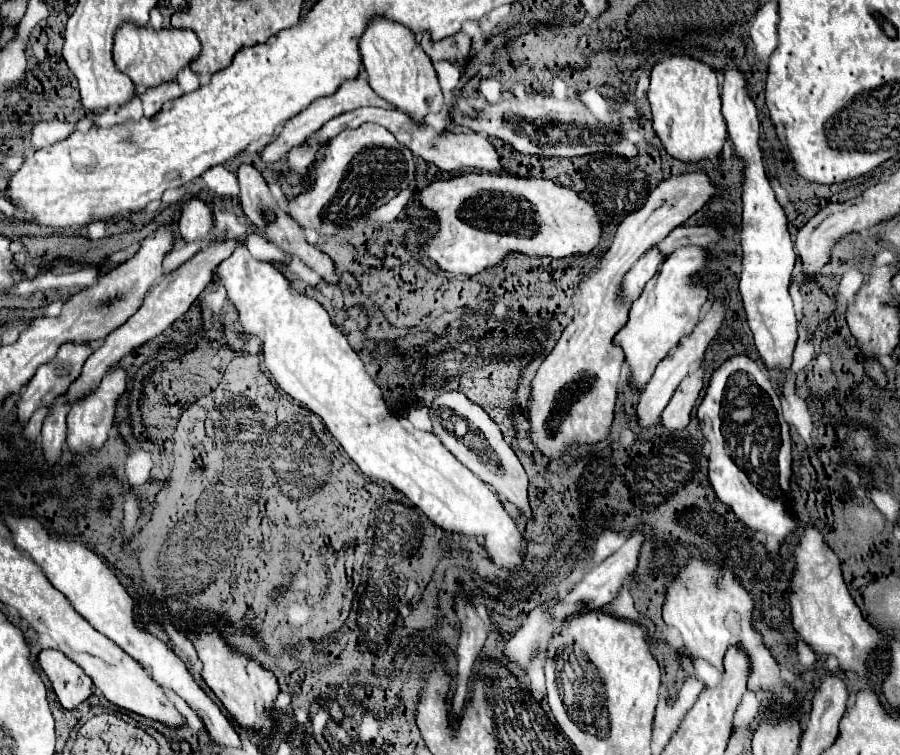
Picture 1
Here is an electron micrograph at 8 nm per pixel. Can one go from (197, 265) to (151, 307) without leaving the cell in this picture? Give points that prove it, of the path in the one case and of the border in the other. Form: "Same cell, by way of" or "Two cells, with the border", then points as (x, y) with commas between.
Same cell, by way of (175, 290)

